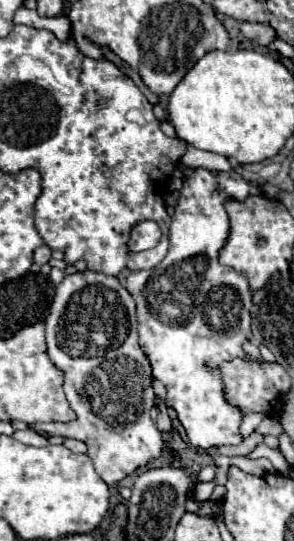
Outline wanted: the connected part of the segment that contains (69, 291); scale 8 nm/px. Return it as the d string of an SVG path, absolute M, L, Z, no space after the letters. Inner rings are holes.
M83 271L75 275L67 275L59 285L55 299L51 303L51 313L45 319L45 343L47 355L51 357L53 365L63 373L63 391L71 409L75 411L77 419L71 425L57 425L57 423L35 423L29 425L31 431L45 435L45 437L71 437L83 441L87 445L87 455L91 457L95 471L107 485L117 485L121 479L131 475L135 469L155 461L163 451L163 439L157 431L151 409L155 405L153 393L153 375L151 365L143 349L139 347L137 335L137 317L135 317L135 301L125 287L119 285L117 277L107 277L95 271ZM95 335L105 335L109 345L103 349L95 345ZM89 389L93 389L93 405L89 397Z

